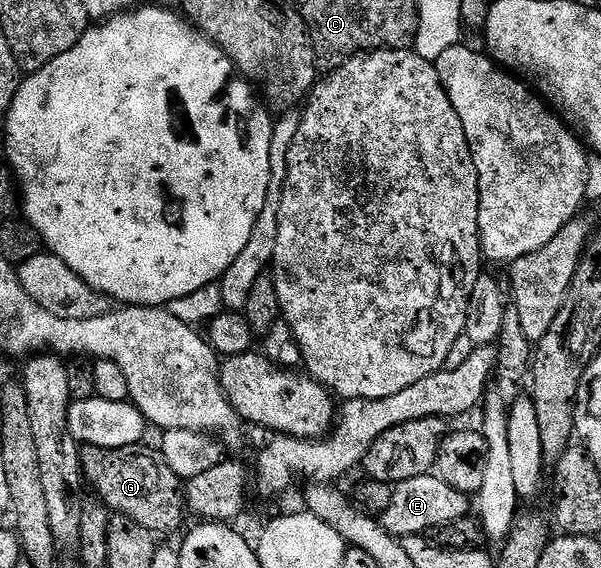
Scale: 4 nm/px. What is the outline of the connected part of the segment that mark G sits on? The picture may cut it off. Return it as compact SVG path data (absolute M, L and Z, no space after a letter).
M84 446L81 451L81 458L83 460L83 477L84 480L89 484L90 490L91 487L94 494L97 496L100 503L107 508L108 511L116 515L124 515L129 517L133 521L137 521L137 525L145 525L145 529L156 533L162 533L162 531L175 531L183 523L183 515L188 514L187 501L185 498L185 483L184 480L181 480L177 477L177 473L173 473L173 469L169 469L169 465L160 457L158 454L155 455L146 455L145 452L139 451L143 449L136 449L135 447L122 447L121 449L105 449L104 447L88 447Z

